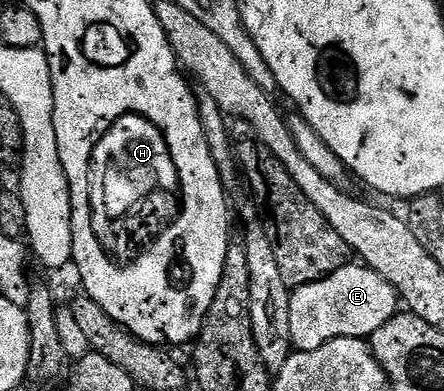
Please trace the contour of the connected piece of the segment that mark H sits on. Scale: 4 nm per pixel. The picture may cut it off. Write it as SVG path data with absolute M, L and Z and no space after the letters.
M132 107L120 111L120 115L112 115L112 119L104 123L104 131L96 135L96 143L92 143L92 151L88 151L88 163L84 163L84 185L88 186L88 224L94 225L92 239L96 239L100 255L104 255L112 267L120 267L120 271L128 271L128 267L124 267L124 263L128 263L124 251L144 251L144 223L180 223L180 215L184 215L184 203L180 200L180 163L176 163L176 155L172 155L168 127L160 127L152 115L132 111Z

